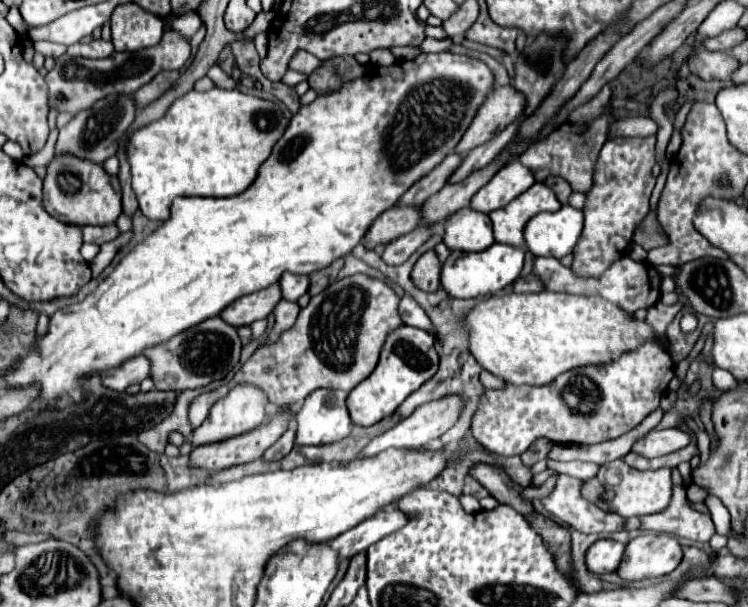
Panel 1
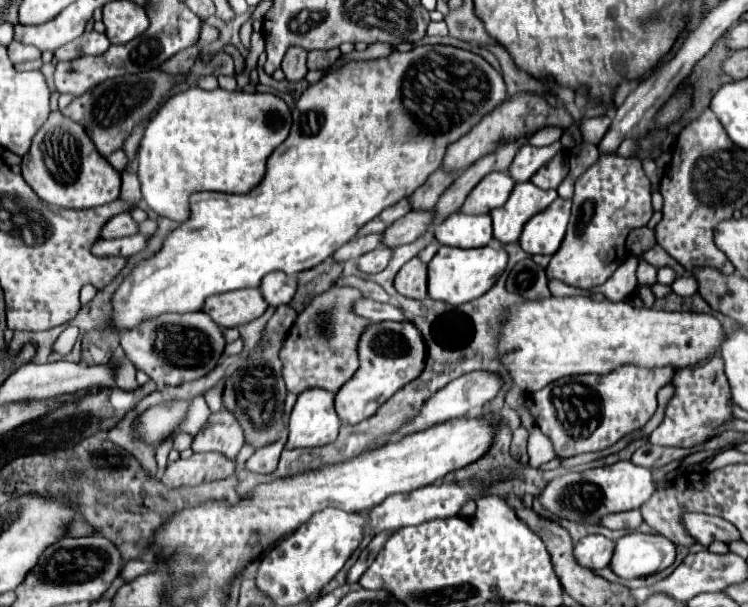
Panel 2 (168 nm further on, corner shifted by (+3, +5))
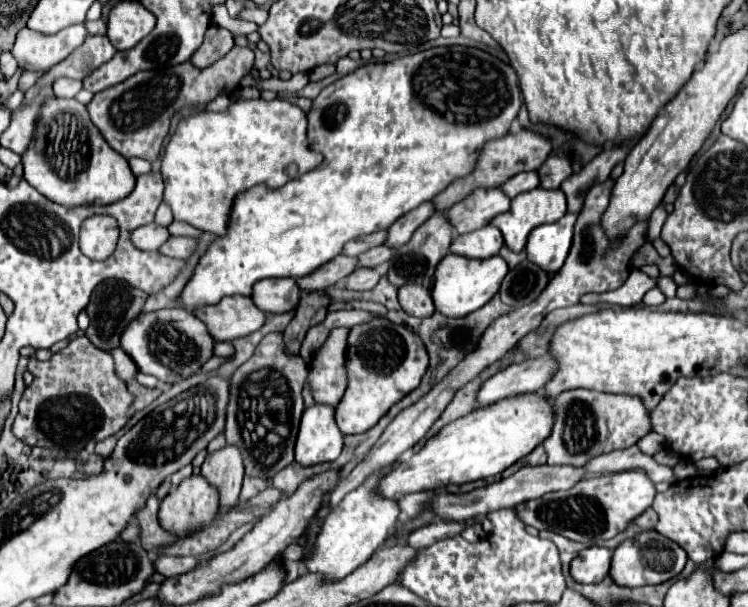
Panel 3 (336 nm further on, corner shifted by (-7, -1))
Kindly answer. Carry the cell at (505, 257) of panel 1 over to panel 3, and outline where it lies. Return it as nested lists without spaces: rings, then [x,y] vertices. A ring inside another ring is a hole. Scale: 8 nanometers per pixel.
[[[446,254],[436,268],[434,284],[432,284],[432,300],[436,304],[436,310],[448,318],[468,316],[470,312],[482,308],[498,292],[506,272],[508,272],[508,264],[504,262],[502,256],[472,260],[458,254]]]

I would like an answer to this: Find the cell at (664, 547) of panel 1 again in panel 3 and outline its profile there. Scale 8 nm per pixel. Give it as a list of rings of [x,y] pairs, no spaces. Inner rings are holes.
[[[646,530],[646,532],[640,532],[632,540],[624,540],[614,550],[612,564],[610,564],[610,578],[618,586],[628,586],[628,588],[646,586],[646,584],[662,584],[676,578],[682,572],[686,560],[688,556],[678,544],[674,544],[672,540],[668,540],[656,530]]]

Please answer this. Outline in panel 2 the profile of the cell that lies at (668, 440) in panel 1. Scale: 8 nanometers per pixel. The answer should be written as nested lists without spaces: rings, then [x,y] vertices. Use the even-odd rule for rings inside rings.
[[[720,356],[712,358],[706,366],[698,368],[680,368],[676,370],[672,384],[676,386],[676,394],[664,412],[662,424],[652,432],[650,442],[656,446],[696,446],[706,442],[712,436],[712,430],[728,420],[732,420],[730,412],[730,388],[724,376],[724,362]]]

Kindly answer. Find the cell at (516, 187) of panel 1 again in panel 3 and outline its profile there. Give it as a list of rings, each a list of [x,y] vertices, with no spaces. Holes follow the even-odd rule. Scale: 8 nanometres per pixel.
[[[500,188],[490,190],[474,190],[468,198],[454,204],[446,218],[450,226],[456,230],[456,234],[466,234],[472,230],[478,230],[482,226],[488,226],[490,220],[510,208],[510,198]]]

